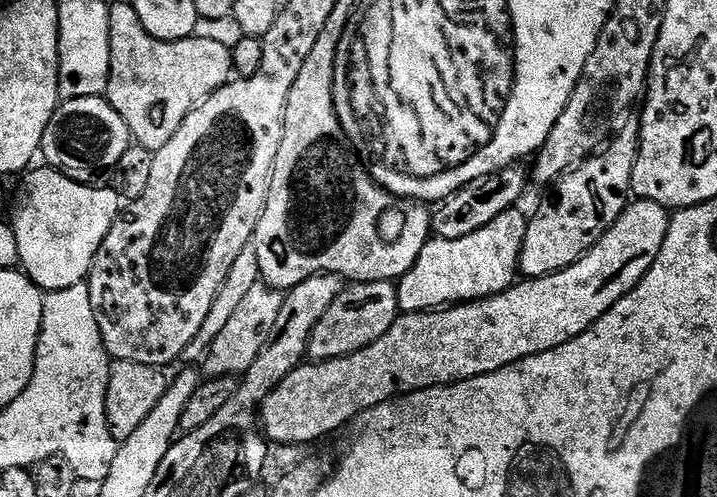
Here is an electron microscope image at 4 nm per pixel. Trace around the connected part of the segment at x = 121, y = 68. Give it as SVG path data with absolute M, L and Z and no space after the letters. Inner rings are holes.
M113 3L110 14L110 78L106 99L132 131L133 141L156 153L204 99L233 79L232 49L191 35L187 40L156 40L142 26L131 3Z

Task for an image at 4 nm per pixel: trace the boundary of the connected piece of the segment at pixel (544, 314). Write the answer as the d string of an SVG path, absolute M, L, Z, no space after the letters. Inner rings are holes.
M637 199L629 203L614 226L610 226L608 233L581 260L566 270L549 276L521 279L502 294L487 296L484 300L469 300L466 304L453 304L434 312L400 314L388 332L364 349L333 360L301 363L300 367L286 374L282 382L278 382L278 386L260 405L258 424L263 435L273 445L312 444L395 397L406 396L409 392L424 392L428 388L451 386L463 380L472 380L475 376L485 376L522 358L554 350L578 338L578 334L601 320L627 292L642 282L662 250L669 217L669 209L662 205Z

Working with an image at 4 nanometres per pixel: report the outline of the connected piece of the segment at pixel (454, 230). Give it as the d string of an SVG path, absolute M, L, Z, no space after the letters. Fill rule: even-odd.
M509 166L502 172L491 172L489 176L474 178L462 190L458 190L453 196L439 201L437 212L431 213L432 230L431 235L441 240L453 240L454 238L466 238L466 234L474 234L474 230L482 230L498 214L517 207L524 196L524 187L528 180L520 166Z

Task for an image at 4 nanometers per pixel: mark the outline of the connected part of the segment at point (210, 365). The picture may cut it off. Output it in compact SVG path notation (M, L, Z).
M261 282L255 284L242 298L240 305L234 309L230 322L222 329L222 334L214 338L203 361L202 372L205 377L232 376L239 377L258 358L258 354L268 344L268 338L274 330L274 322L278 322L278 314L284 305L285 293L268 287Z

